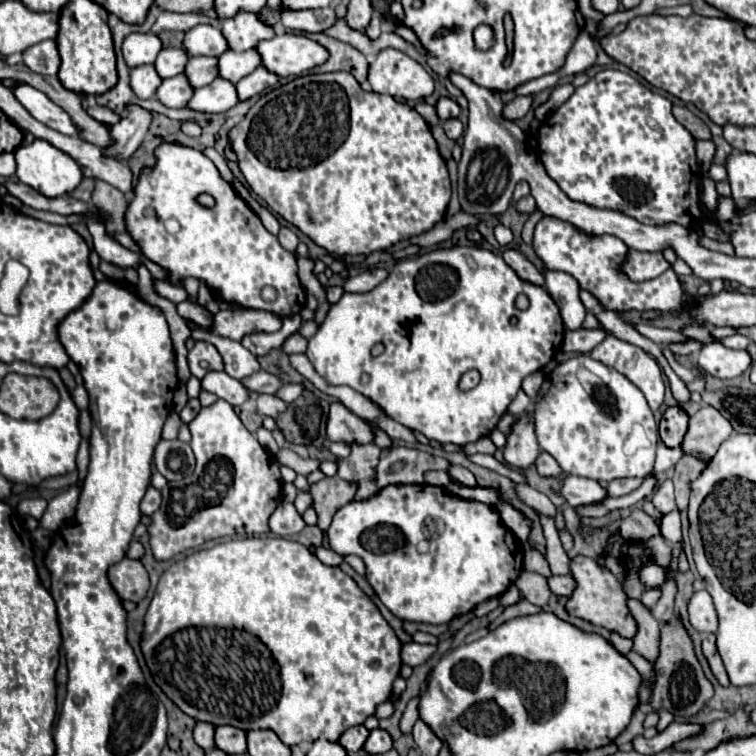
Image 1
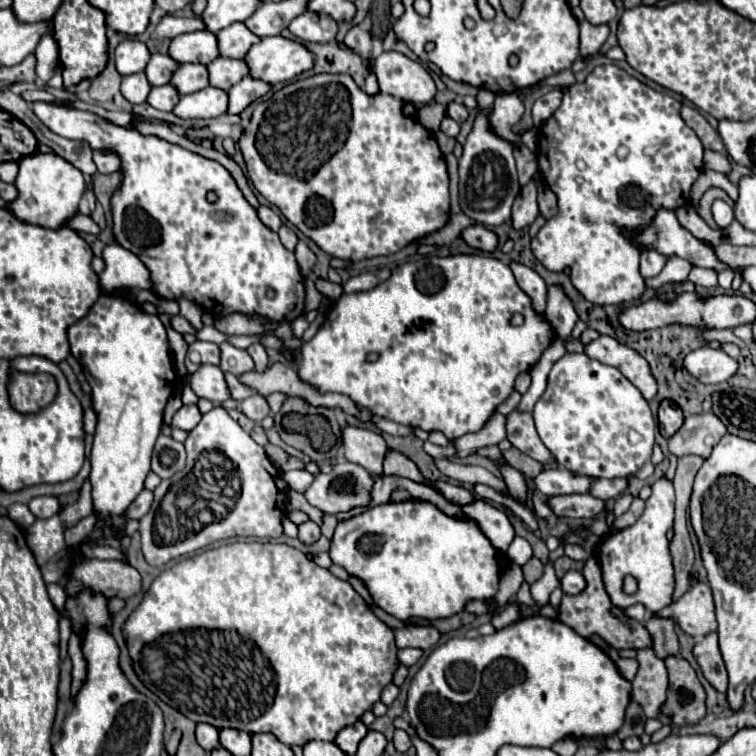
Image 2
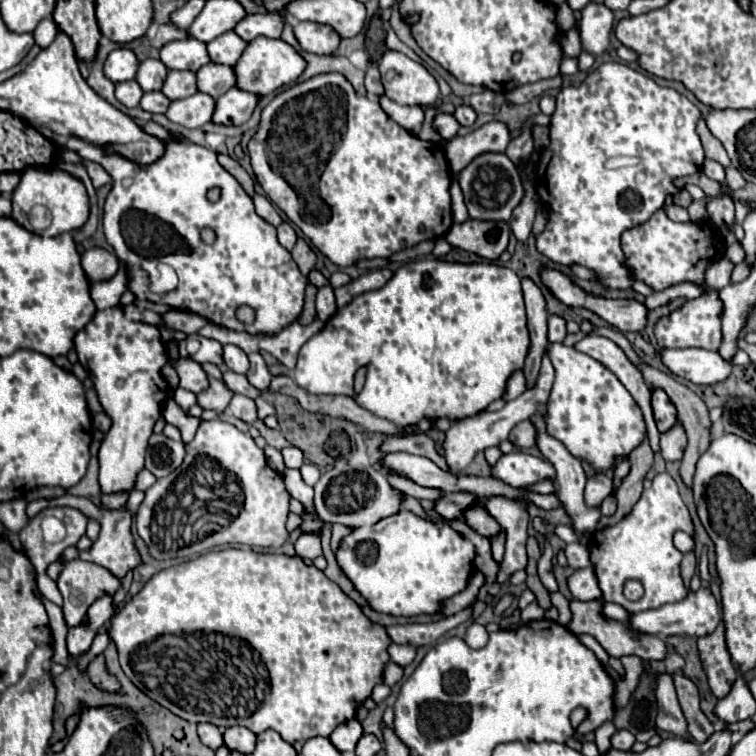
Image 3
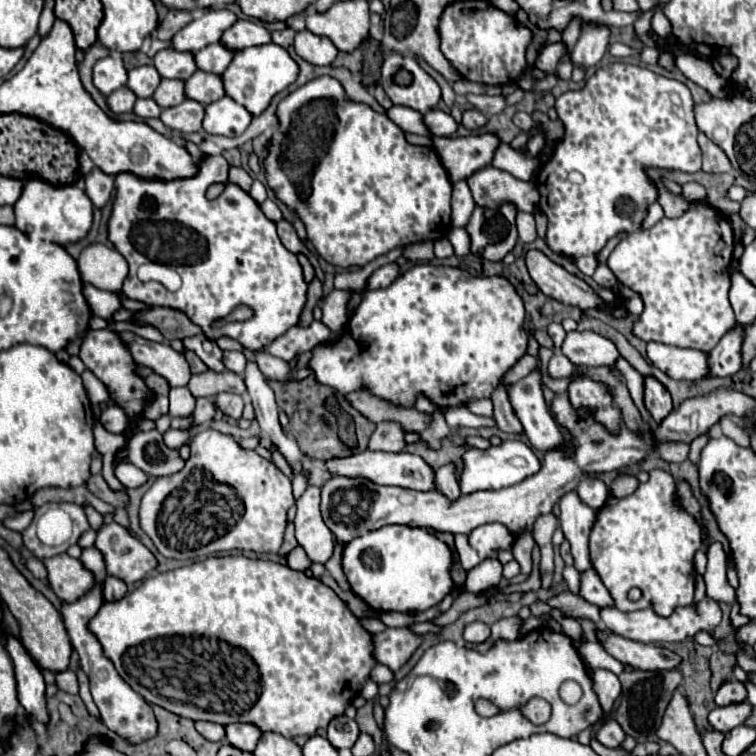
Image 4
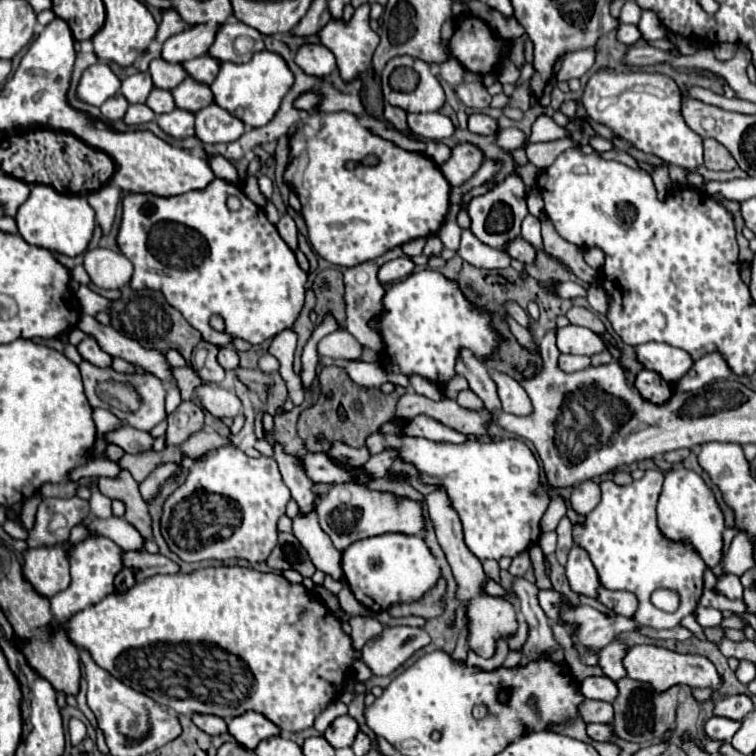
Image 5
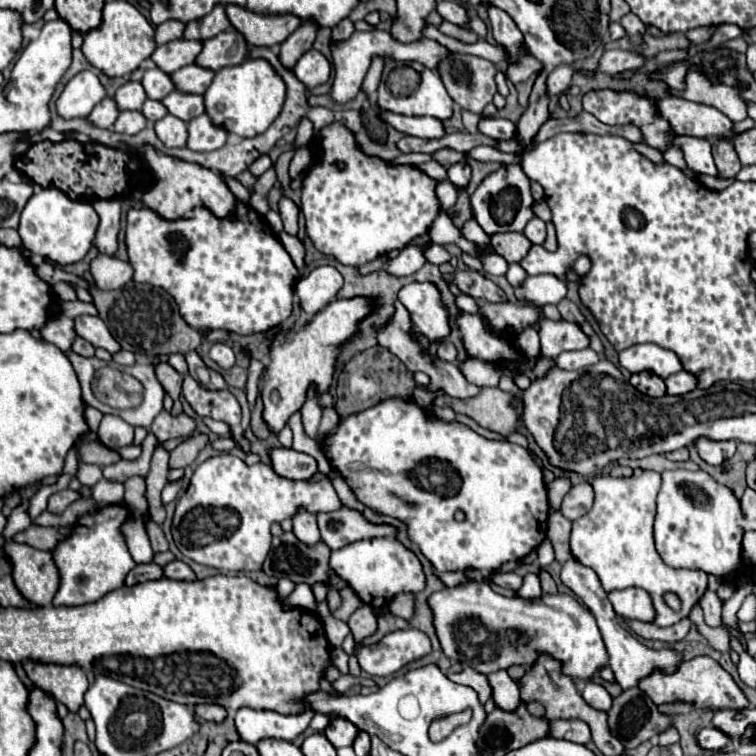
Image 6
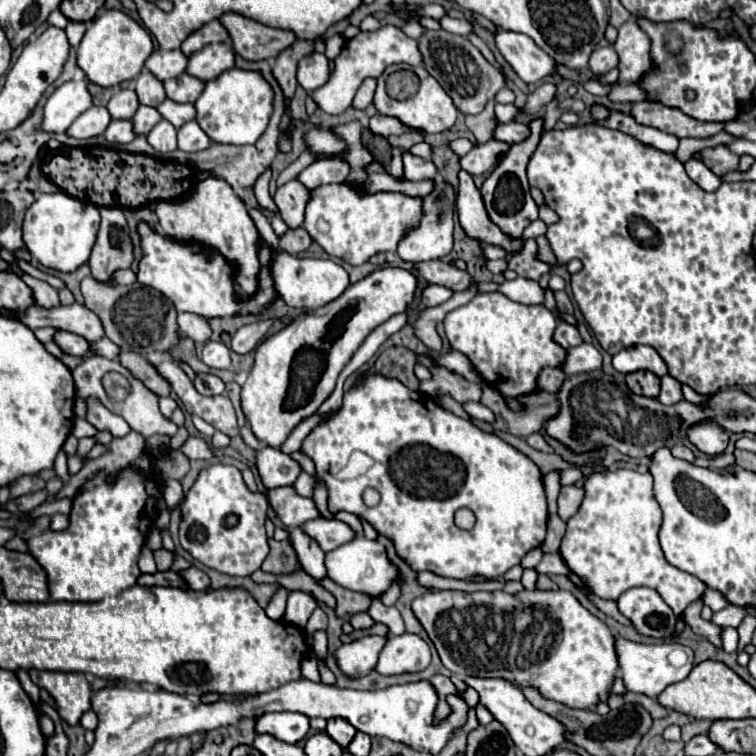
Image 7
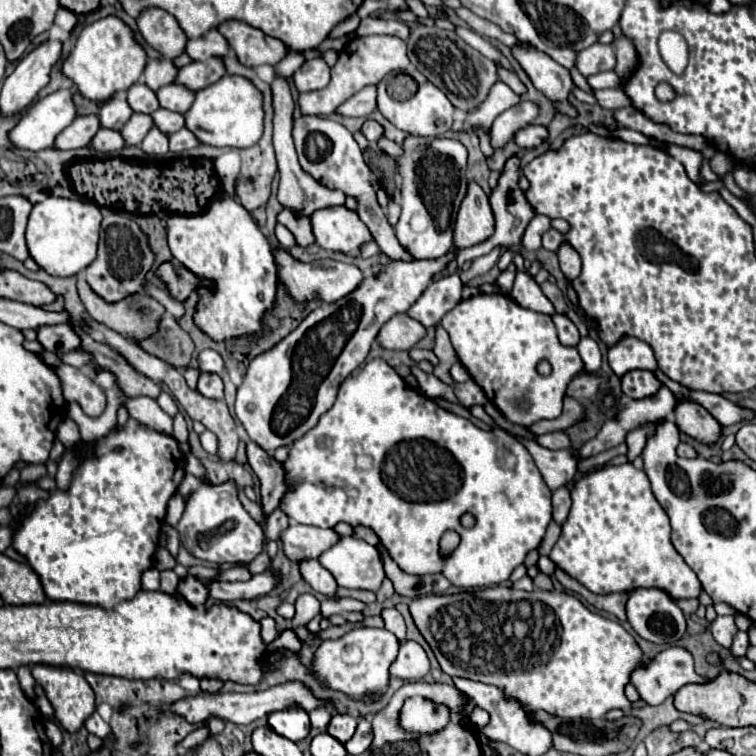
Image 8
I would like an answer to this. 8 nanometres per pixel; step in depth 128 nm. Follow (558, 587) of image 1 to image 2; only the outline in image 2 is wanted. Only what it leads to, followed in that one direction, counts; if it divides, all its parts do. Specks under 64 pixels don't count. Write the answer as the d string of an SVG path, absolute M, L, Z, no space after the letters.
M568 570L560 580L560 588L564 590L564 594L580 594L586 588L586 580L580 572Z

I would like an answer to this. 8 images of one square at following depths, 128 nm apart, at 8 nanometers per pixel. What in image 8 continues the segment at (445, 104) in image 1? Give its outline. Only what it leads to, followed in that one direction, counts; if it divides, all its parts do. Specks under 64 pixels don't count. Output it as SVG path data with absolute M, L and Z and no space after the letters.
M528 126L526 130L520 130L520 132L514 136L514 142L516 142L520 148L536 148L536 146L540 146L546 138L548 138L548 130L546 130L544 126Z

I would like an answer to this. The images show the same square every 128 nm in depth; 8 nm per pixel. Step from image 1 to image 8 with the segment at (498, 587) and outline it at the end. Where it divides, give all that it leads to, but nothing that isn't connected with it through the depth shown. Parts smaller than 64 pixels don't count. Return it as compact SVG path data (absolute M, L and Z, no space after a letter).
M340 538L320 554L318 562L336 578L338 586L376 592L384 580L380 554L360 538Z

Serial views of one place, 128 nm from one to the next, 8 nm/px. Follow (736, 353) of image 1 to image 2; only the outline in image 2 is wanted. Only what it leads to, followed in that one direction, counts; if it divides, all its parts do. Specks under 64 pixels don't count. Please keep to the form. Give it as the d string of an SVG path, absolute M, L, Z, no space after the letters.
M710 346L692 350L684 362L682 368L698 378L702 384L718 384L732 378L738 370L738 362L730 358L724 350L714 350Z

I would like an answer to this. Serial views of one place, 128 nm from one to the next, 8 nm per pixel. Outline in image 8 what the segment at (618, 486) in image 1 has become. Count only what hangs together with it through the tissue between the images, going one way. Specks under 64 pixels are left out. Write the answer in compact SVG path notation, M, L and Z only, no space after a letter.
M558 488L552 492L552 520L556 524L562 524L568 518L570 512L570 490L568 488Z

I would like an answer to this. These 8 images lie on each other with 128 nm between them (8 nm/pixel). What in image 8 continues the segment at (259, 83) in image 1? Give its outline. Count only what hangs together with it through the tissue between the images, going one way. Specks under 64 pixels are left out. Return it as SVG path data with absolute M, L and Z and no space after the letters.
M186 128L174 132L168 140L170 140L170 152L174 152L174 154L180 154L180 152L190 150L190 148L196 148L200 144L194 138L194 134L190 134L190 130L186 130Z

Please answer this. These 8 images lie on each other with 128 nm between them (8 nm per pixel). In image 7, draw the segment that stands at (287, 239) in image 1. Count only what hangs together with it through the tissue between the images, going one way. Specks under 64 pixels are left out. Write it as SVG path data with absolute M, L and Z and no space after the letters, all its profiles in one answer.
M298 180L286 182L274 194L274 202L276 202L278 210L280 210L280 216L290 228L302 226L304 208L306 208L308 200L310 200L310 190Z

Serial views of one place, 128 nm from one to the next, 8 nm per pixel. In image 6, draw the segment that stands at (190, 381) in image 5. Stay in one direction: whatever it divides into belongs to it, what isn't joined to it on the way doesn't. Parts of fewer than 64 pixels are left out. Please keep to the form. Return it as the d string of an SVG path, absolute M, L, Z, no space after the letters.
M158 362L158 364L156 364L156 378L158 378L158 382L162 384L164 392L166 392L174 402L178 402L180 392L182 392L182 376L180 376L168 362Z

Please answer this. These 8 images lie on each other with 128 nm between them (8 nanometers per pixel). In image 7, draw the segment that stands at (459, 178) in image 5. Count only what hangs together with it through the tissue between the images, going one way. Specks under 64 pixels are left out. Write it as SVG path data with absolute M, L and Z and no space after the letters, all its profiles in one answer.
M464 170L460 172L460 188L458 188L456 210L458 210L458 220L460 220L462 230L472 240L502 246L510 254L514 254L522 248L522 240L506 238L506 234L502 234L502 230L498 230L498 226L488 218L482 194L476 188L472 176Z

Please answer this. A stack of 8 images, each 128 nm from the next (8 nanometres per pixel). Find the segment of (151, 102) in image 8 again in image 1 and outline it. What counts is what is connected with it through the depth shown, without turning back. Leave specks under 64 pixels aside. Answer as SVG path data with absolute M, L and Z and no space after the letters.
M200 24L184 34L182 48L188 56L220 56L228 50L228 42L222 32L210 24Z

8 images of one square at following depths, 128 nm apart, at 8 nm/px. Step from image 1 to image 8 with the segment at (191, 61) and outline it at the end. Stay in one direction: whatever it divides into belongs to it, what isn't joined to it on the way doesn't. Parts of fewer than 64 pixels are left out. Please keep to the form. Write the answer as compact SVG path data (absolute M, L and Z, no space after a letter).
M132 114L132 118L120 130L124 138L124 146L140 146L142 138L148 134L150 128L152 128L152 122L148 114Z

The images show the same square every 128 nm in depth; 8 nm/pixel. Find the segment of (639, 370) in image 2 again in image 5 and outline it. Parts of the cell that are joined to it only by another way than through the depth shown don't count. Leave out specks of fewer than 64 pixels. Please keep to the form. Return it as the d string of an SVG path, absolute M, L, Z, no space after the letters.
M574 324L556 330L556 346L562 354L582 354L582 356L592 356L606 350L604 342L596 332Z

